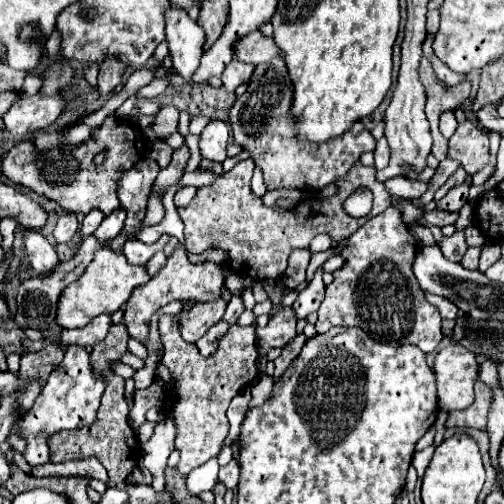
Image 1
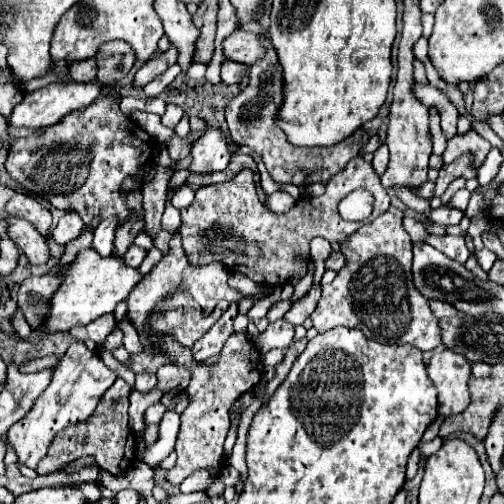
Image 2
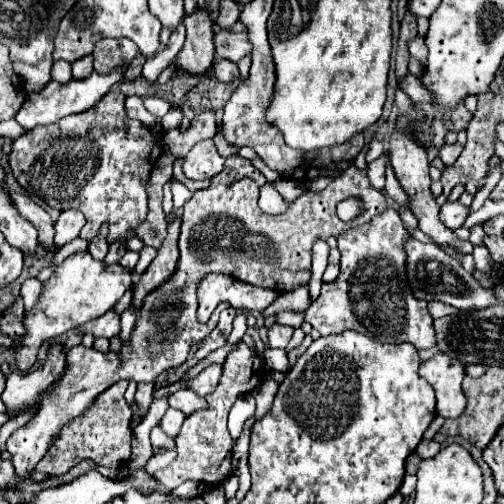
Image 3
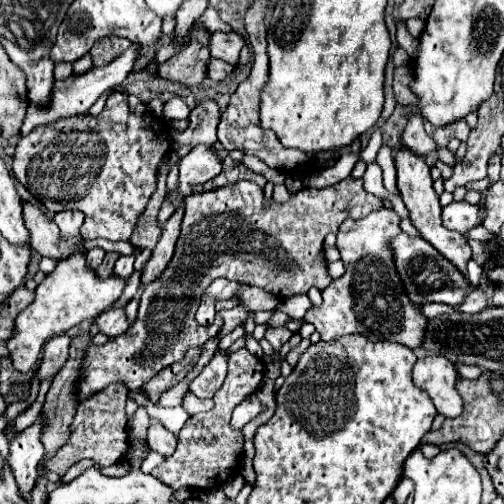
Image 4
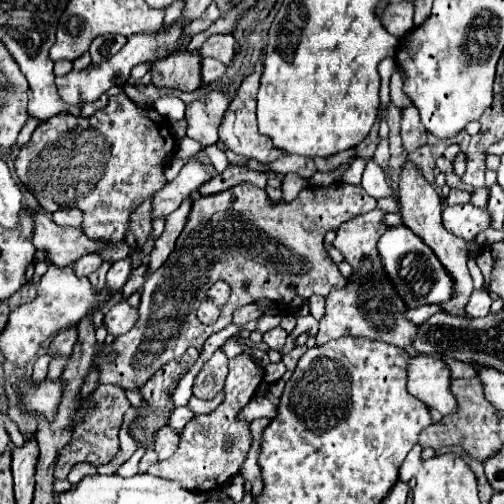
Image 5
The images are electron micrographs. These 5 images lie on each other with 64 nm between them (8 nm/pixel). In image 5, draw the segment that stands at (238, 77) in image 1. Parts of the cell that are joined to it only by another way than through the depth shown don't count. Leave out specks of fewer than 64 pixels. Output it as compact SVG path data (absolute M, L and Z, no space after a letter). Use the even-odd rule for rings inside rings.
M204 58L200 64L200 74L202 74L202 86L208 86L210 82L218 80L226 72L226 66L220 60L214 58Z

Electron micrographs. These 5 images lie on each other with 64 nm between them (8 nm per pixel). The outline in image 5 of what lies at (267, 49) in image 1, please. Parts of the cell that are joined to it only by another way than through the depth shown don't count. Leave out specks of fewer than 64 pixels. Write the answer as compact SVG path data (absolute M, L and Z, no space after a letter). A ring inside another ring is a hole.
M214 34L200 46L198 54L202 58L216 58L228 66L234 58L234 42L236 38L232 34Z

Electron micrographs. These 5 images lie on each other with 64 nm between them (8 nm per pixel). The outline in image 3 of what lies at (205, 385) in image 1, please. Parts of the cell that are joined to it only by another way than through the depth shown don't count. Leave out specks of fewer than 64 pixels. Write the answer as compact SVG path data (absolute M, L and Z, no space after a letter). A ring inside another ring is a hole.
M238 342L236 350L230 352L224 362L224 374L220 378L220 384L216 386L216 390L210 396L206 396L206 400L210 402L210 408L198 410L198 412L186 416L182 430L176 436L176 452L178 452L176 458L164 470L154 472L154 478L162 486L172 490L186 480L194 480L194 482L212 486L212 484L222 484L228 476L232 476L232 472L234 472L232 470L232 448L236 446L238 440L234 440L226 428L228 412L230 412L232 404L240 396L252 392L262 382L262 378L264 378L262 360L244 342Z

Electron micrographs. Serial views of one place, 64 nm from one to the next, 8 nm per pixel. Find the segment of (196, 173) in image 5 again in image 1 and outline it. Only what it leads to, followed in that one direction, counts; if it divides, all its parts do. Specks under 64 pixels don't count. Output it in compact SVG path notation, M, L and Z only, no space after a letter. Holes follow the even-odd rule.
M208 122L208 126L200 134L200 156L210 162L224 164L224 160L228 158L226 156L228 136L230 126L226 122Z

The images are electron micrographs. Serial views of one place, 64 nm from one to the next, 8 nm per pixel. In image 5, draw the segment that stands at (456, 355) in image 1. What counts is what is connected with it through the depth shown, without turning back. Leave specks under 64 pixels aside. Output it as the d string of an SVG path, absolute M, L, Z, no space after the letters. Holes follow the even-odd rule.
M430 354L410 358L406 388L412 396L424 400L424 404L440 414L456 412L456 400L450 392L450 370L440 358Z

